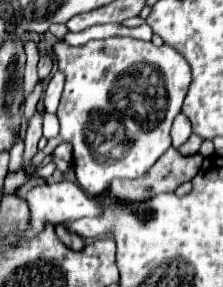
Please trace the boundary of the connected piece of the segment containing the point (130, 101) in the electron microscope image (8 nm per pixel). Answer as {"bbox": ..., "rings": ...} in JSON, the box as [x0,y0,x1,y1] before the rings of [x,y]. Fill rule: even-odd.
{"bbox":[49,37,191,195],"rings":[[[109,37],[81,47],[59,41],[53,47],[53,55],[57,69],[67,75],[67,81],[57,109],[61,133],[49,145],[55,147],[61,141],[73,145],[75,175],[87,195],[105,191],[117,177],[141,177],[171,147],[169,131],[191,85],[191,67],[183,55],[169,45],[155,47],[151,41],[137,41],[133,37]],[[91,113],[103,113],[119,121],[129,131],[129,147],[135,149],[129,149],[129,155],[97,155],[87,133]]]}

